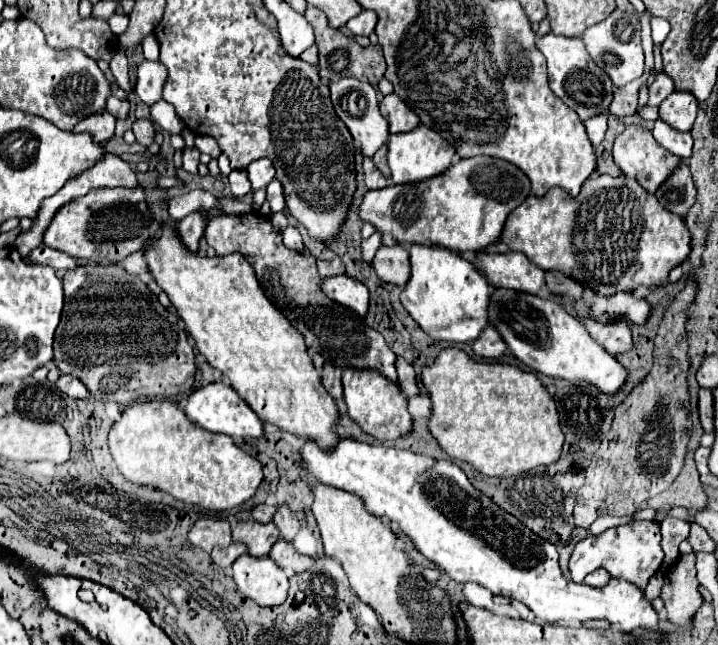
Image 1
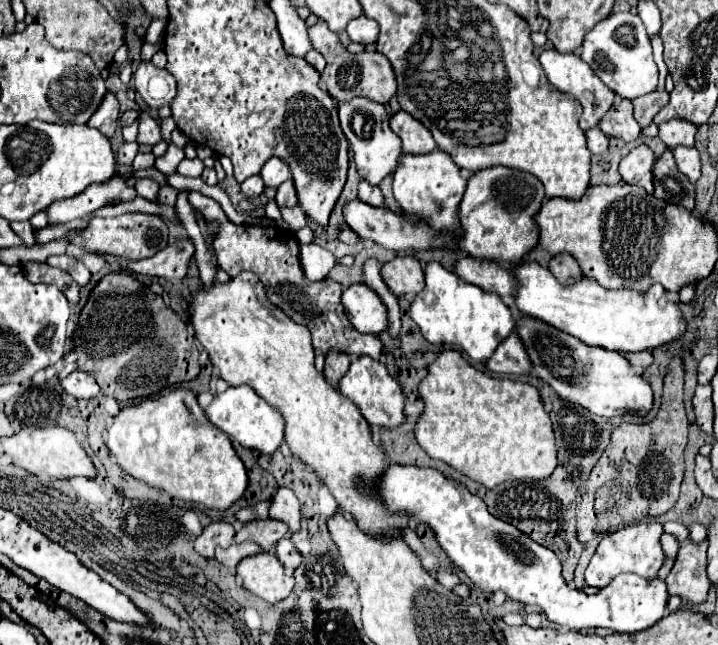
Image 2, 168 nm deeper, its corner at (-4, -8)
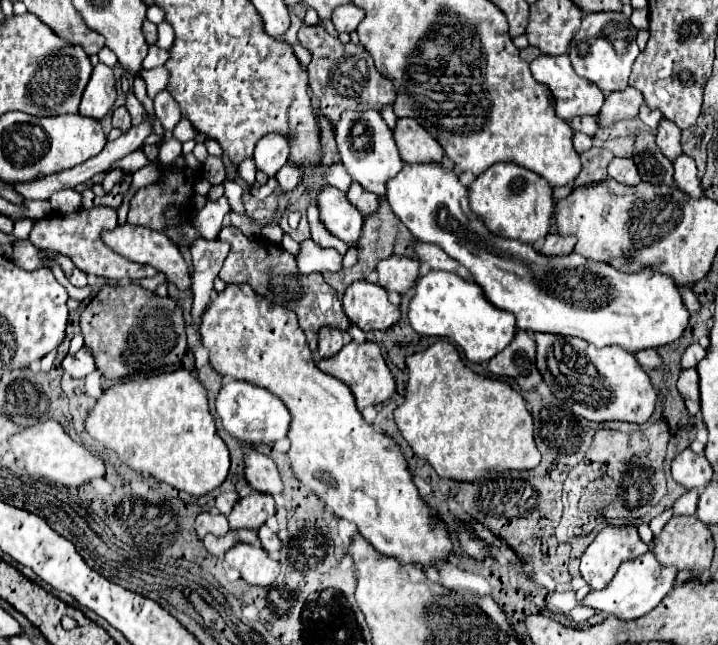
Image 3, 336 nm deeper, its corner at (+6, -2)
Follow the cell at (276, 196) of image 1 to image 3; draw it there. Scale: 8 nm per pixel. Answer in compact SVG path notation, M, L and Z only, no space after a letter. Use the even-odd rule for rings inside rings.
M286 163L286 165L276 173L276 181L278 181L280 189L282 189L284 193L288 193L288 191L292 191L292 189L296 189L296 187L300 185L302 177L300 177L298 169L294 169L290 163Z

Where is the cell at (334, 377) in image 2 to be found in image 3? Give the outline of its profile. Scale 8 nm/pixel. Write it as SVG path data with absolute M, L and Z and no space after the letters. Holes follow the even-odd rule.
M322 329L318 333L318 351L316 351L316 357L318 359L326 359L326 357L334 357L336 353L340 353L340 349L344 347L344 337L342 333L338 333L338 329Z

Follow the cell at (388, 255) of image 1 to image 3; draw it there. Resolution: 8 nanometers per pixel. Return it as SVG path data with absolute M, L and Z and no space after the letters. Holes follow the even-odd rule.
M392 255L382 261L378 261L376 271L378 271L378 285L384 287L386 291L396 291L396 293L406 293L410 287L414 287L418 279L418 259L402 257L402 255Z

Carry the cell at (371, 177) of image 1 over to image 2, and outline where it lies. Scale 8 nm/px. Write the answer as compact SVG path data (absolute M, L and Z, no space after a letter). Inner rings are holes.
M360 181L360 185L358 185L358 199L368 203L368 205L372 205L372 207L382 207L384 205L384 197L382 197L380 187L370 185L368 181Z

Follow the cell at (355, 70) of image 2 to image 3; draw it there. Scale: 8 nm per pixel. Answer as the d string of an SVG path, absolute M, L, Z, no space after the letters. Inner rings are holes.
M320 23L312 27L302 25L302 29L298 31L298 41L302 47L306 47L312 53L312 61L308 65L310 89L320 99L320 109L332 123L336 123L340 113L346 109L378 109L380 111L384 105L394 101L396 91L392 81L382 77L376 71L370 53L362 45L352 45L352 43L342 45L336 37L330 37ZM350 57L358 57L358 67L356 63L342 61Z

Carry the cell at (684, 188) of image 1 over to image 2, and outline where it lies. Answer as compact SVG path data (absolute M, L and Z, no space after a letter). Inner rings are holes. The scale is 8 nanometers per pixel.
M664 151L656 157L652 165L654 175L654 197L664 199L666 203L682 205L686 209L694 209L694 185L688 181L686 175L680 175L672 151Z

